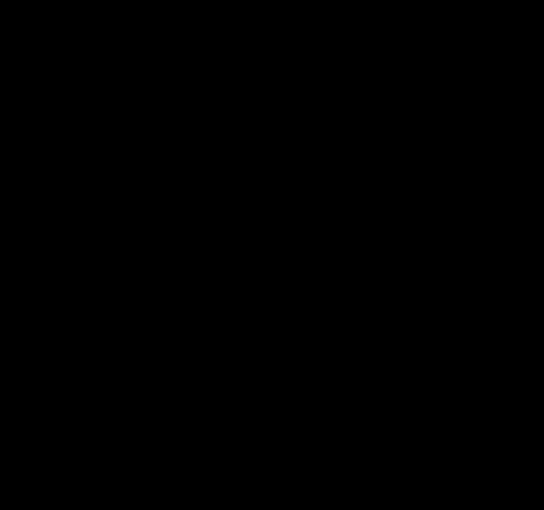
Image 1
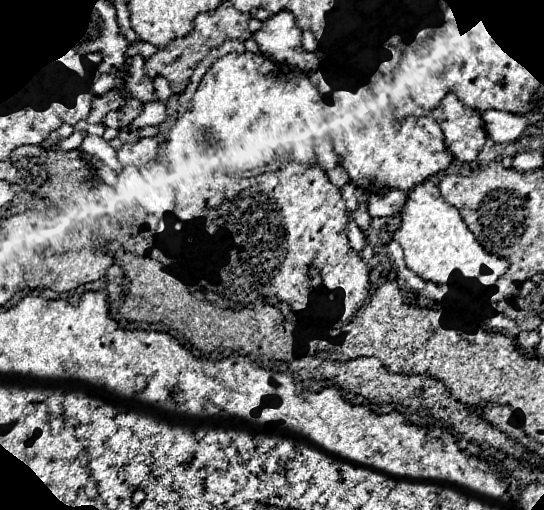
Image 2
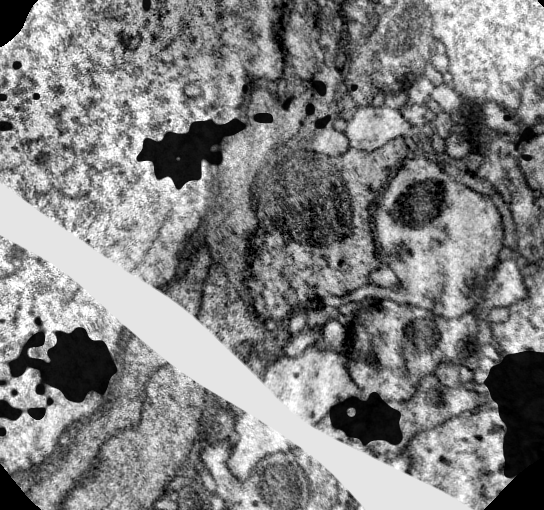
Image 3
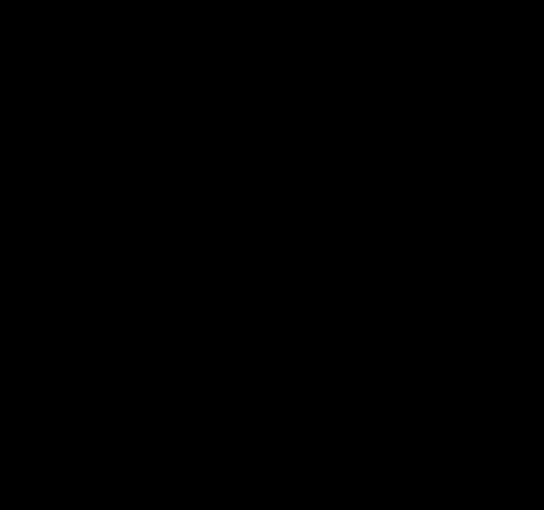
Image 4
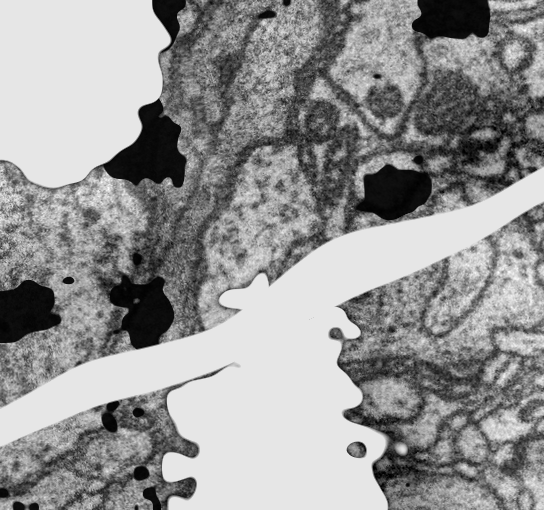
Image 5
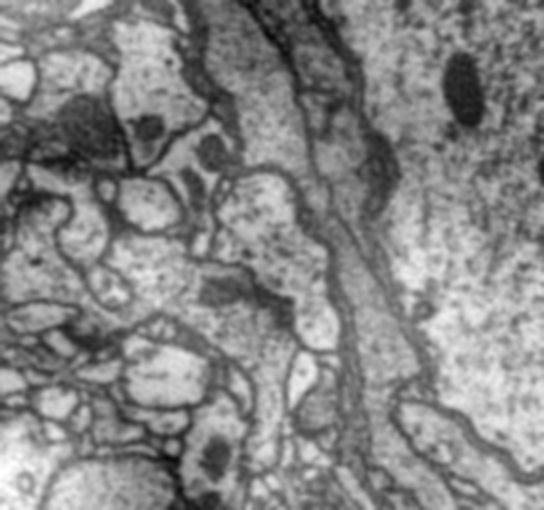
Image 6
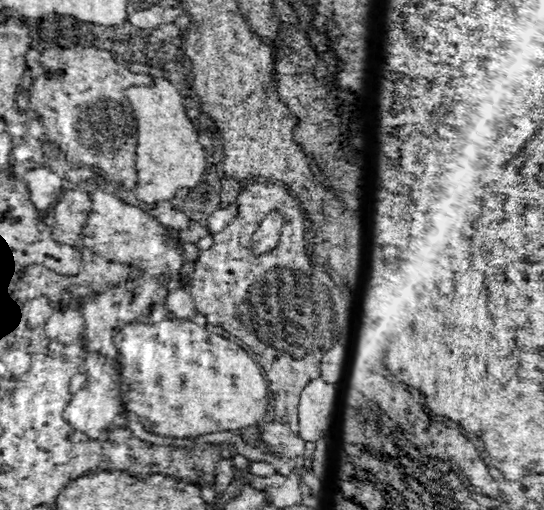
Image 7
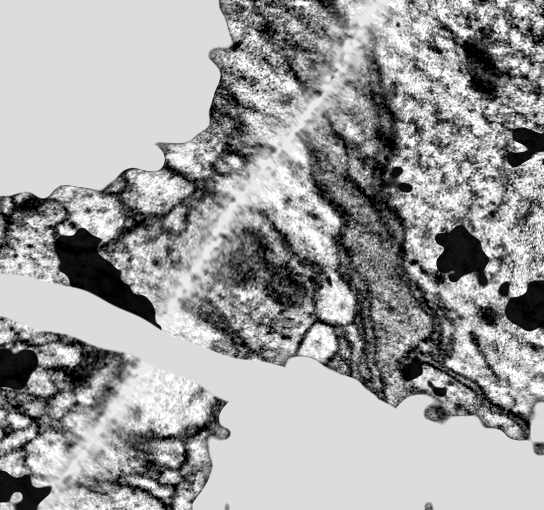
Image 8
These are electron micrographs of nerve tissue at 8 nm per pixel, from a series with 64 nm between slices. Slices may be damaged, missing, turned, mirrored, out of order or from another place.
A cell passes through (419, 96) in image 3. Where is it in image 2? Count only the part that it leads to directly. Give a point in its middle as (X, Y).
(101, 149)

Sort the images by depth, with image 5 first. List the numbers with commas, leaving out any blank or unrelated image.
5, 6, 8, 7, 2, 3

